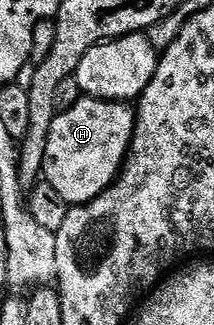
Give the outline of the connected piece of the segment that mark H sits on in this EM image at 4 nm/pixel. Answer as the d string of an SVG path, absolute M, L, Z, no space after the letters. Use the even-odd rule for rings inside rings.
M95 97L79 98L79 102L63 112L56 112L53 127L49 127L49 143L45 143L42 176L67 201L68 206L84 205L109 188L127 160L135 130L135 109L121 101L98 101Z

